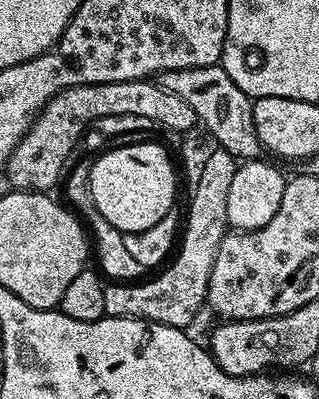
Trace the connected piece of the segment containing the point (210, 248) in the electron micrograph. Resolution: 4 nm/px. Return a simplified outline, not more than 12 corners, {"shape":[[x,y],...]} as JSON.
{"shape":[[214,152],[179,247],[140,282],[106,283],[105,315],[183,329],[207,304],[238,161]]}

